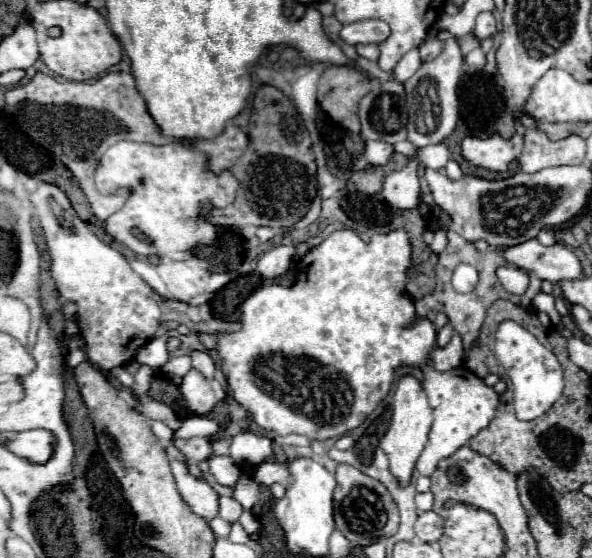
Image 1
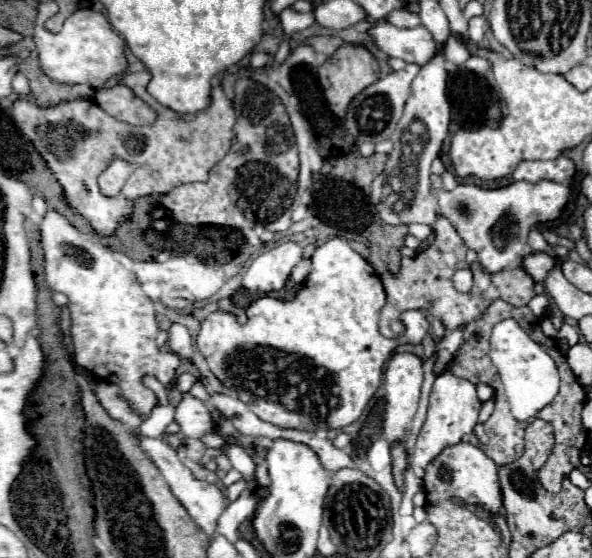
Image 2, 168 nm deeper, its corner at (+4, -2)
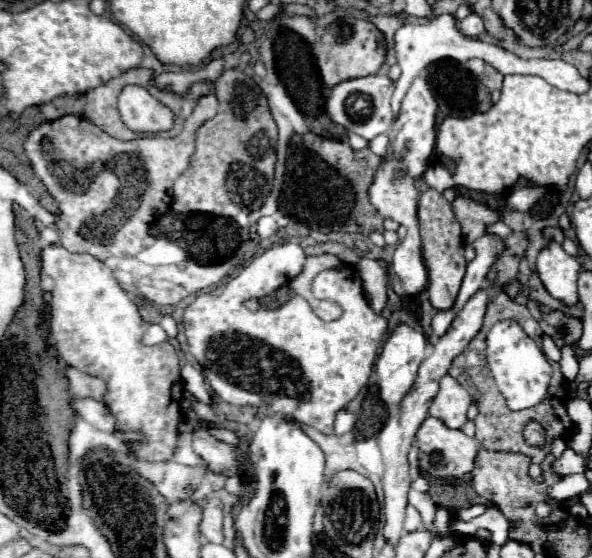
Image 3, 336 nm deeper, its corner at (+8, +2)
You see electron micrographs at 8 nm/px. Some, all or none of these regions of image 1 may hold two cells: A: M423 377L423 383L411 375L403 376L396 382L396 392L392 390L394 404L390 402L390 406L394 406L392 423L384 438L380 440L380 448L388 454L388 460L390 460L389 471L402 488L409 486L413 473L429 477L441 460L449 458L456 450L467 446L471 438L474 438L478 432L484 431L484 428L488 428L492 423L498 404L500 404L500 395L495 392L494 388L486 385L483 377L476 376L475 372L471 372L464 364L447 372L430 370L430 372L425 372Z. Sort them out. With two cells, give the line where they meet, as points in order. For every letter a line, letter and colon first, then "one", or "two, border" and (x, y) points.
A: two, border (421, 383), (431, 408), (432, 423), (425, 446), (415, 462), (416, 471)

